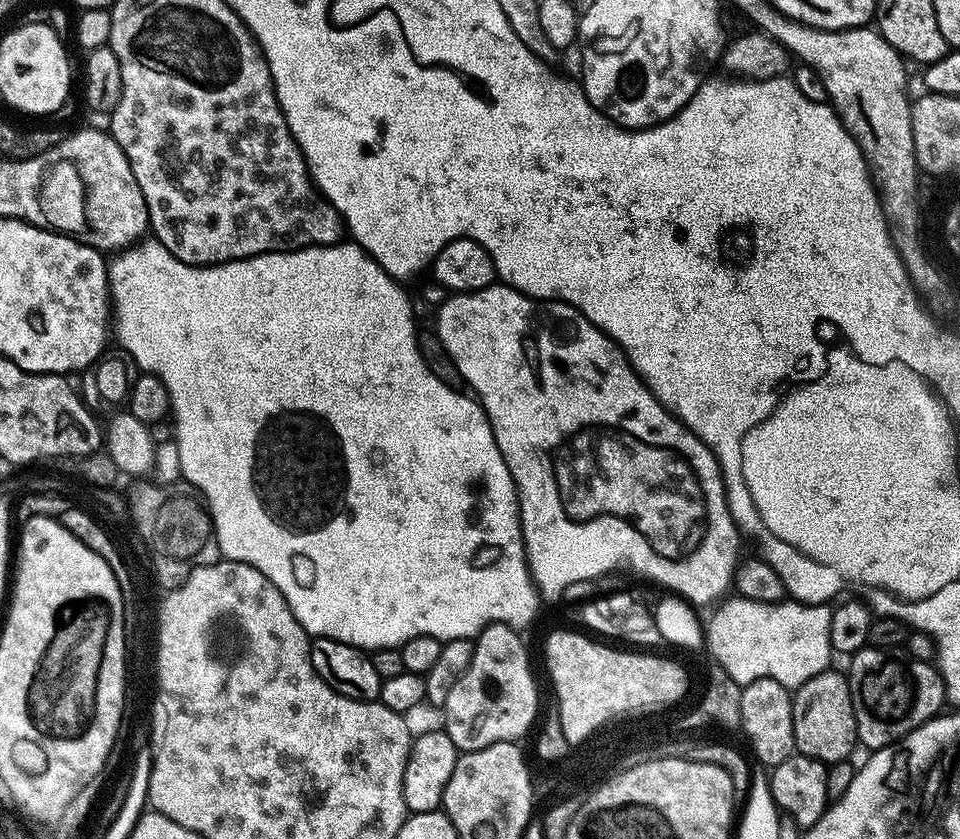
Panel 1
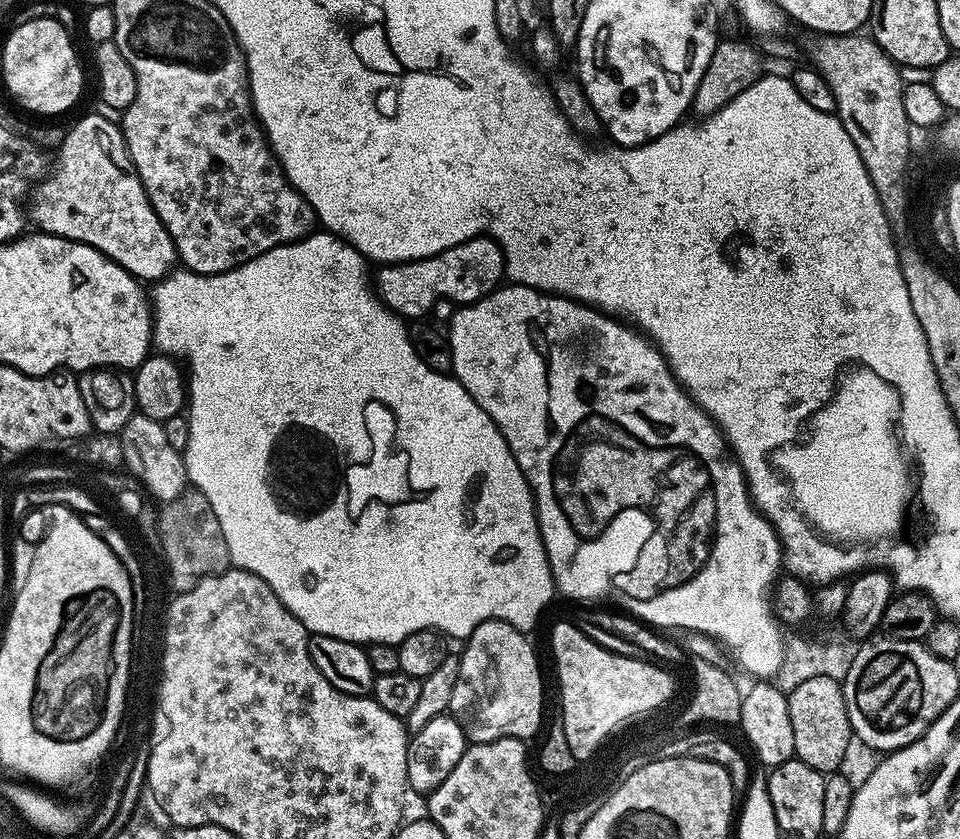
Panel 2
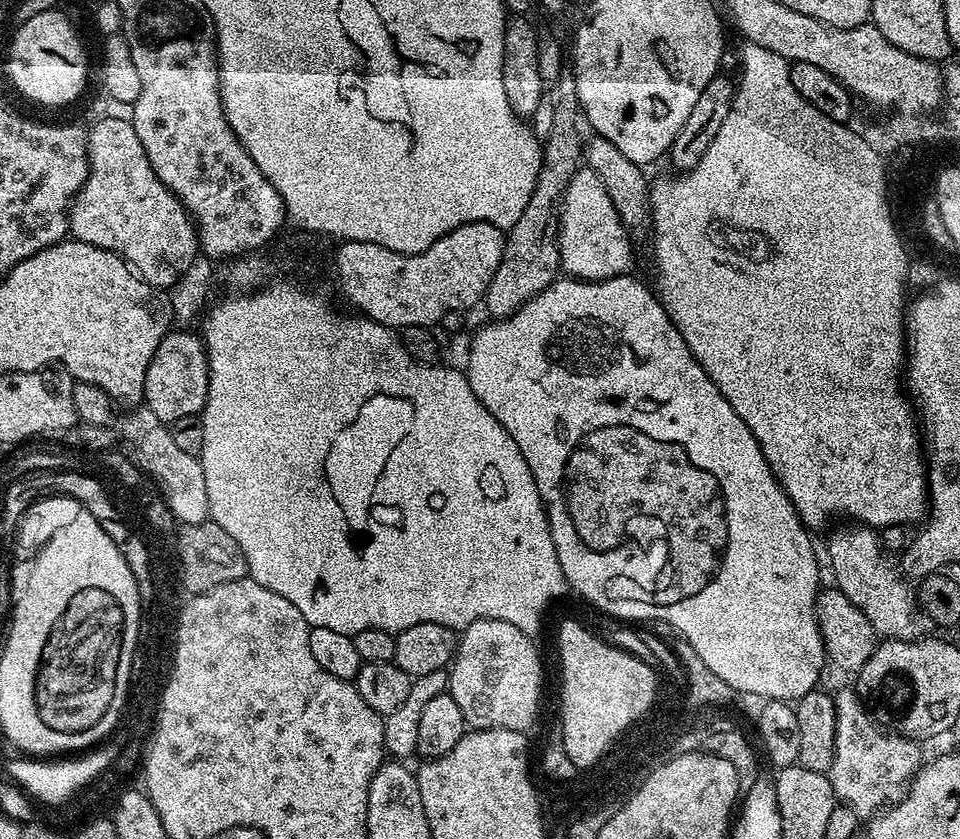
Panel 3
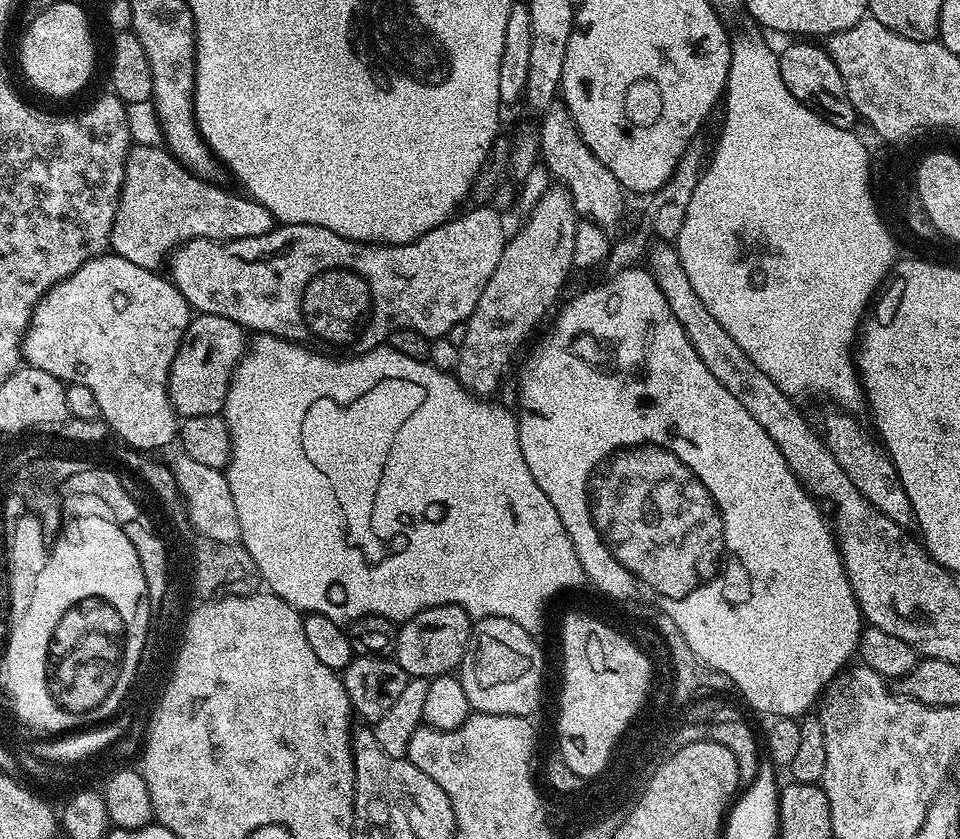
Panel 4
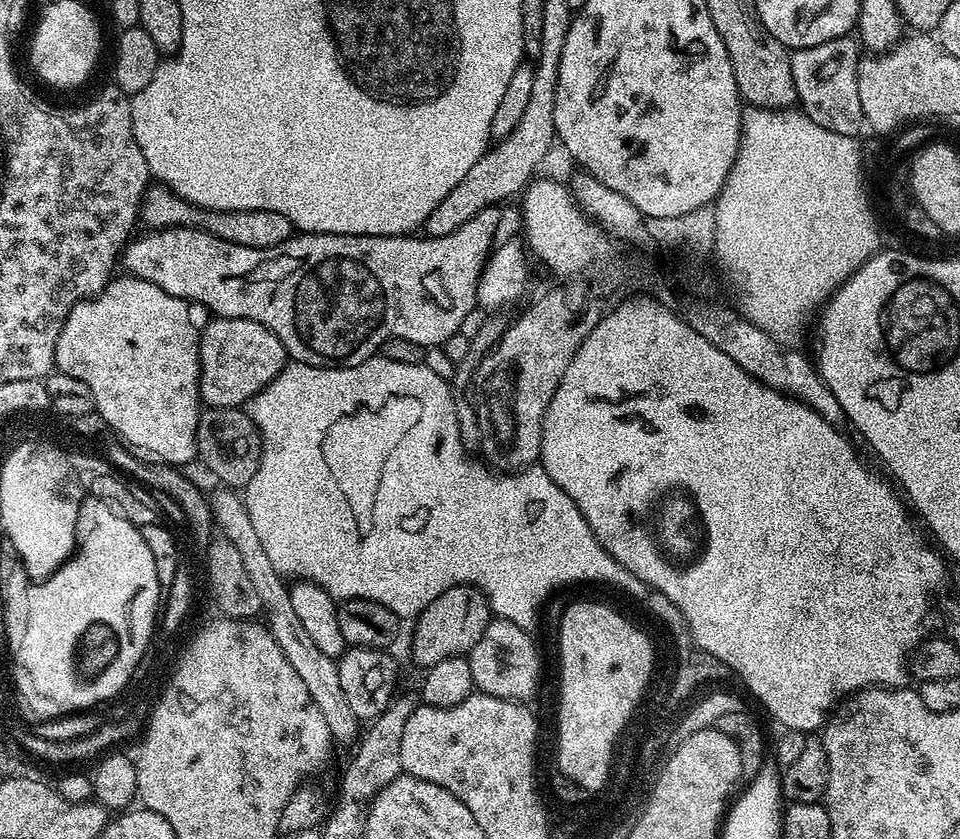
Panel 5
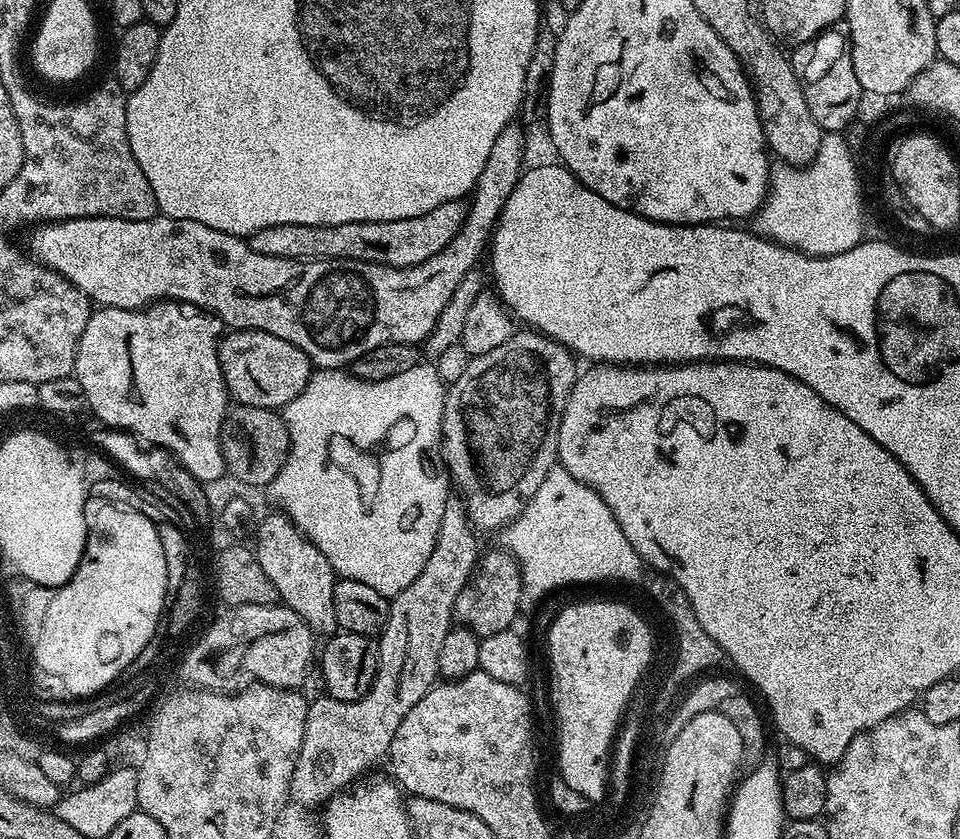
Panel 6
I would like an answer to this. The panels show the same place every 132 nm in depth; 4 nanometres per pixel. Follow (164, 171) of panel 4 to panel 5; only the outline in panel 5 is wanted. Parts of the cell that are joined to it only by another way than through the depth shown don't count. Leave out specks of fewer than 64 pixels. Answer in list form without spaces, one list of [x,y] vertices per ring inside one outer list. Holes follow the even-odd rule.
[[[163,186],[149,187],[144,195],[142,205],[143,223],[148,223],[147,227],[152,230],[161,228],[203,228],[211,236],[222,238],[226,242],[234,242],[238,246],[250,246],[251,248],[273,248],[282,242],[286,242],[294,235],[294,229],[290,218],[285,218],[283,214],[274,214],[274,210],[238,210],[237,212],[210,212],[207,208],[199,208],[190,202],[183,200],[181,196],[175,196],[170,189]]]

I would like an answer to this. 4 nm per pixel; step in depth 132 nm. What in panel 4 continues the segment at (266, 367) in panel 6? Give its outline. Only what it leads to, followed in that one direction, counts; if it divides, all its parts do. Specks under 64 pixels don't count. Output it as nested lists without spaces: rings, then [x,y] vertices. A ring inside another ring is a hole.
[[[214,314],[193,315],[178,346],[178,354],[174,354],[168,379],[170,402],[177,417],[219,416],[223,413],[232,376],[249,344],[246,330],[238,322]]]

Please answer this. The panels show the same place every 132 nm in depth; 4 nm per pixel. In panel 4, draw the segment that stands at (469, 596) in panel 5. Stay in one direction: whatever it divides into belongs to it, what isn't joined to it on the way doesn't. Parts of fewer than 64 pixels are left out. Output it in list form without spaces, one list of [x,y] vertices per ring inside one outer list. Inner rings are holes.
[[[457,604],[434,606],[430,610],[422,610],[418,614],[414,614],[414,618],[405,620],[399,625],[396,634],[394,659],[400,663],[402,670],[406,670],[409,678],[413,676],[431,678],[433,676],[446,676],[455,673],[466,654],[468,643],[472,641],[473,623],[473,617],[469,616],[468,612],[462,610],[462,606]]]

